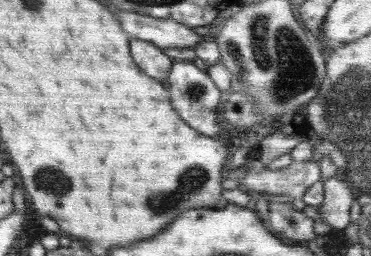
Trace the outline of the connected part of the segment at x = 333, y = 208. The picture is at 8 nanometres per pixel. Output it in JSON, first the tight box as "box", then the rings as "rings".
{"box":[319,177,355,230],"rings":[[[339,177],[327,178],[323,203],[319,207],[322,220],[333,230],[345,229],[350,223],[350,208],[355,200],[351,193],[351,184]]]}

